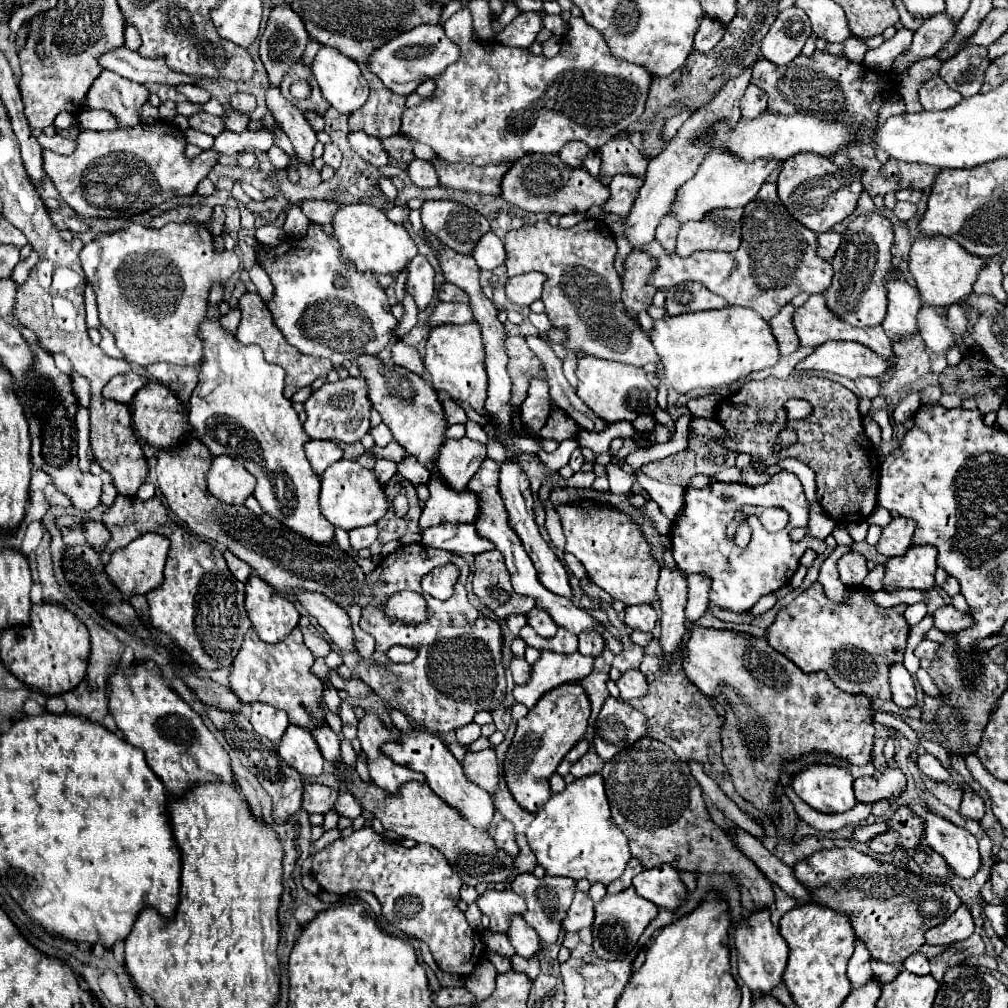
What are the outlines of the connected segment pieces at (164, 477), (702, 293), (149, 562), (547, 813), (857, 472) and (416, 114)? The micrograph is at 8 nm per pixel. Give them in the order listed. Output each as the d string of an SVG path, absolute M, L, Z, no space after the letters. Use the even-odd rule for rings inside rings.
M195 437L189 439L189 443L187 443L187 447L183 447L183 451L167 451L167 453L163 451L163 453L157 453L157 479L159 479L159 487L161 487L163 495L167 497L167 503L171 507L171 511L195 535L211 539L211 541L223 545L225 549L229 549L233 555L237 555L241 561L245 561L253 569L255 575L259 575L263 581L267 581L271 587L275 587L289 601L297 599L297 591L317 591L317 593L325 595L327 599L331 599L333 603L337 603L341 609L347 609L351 605L367 607L375 599L373 587L365 581L363 569L335 541L333 543L315 543L315 541L299 535L297 531L285 527L283 523L279 523L271 515L259 517L259 515L251 513L245 505L235 507L235 505L219 503L209 493L209 489L207 489L207 473L211 469L211 463L213 463L213 455Z
M679 283L667 291L665 309L669 317L695 313L703 309L723 309L727 301L711 291L707 291L701 283Z
M145 533L141 537L137 537L135 541L131 541L127 547L115 551L109 559L109 563L105 565L105 573L111 577L111 581L117 585L117 589L125 595L145 595L151 589L159 587L159 583L163 581L163 567L167 561L167 551L169 551L169 539L159 535L159 533Z
M599 773L575 779L563 793L551 795L527 831L529 847L547 875L571 877L575 881L587 879L589 883L601 881L609 885L621 877L631 859L627 839L611 819L603 777Z
M789 375L789 379L767 377L763 381L751 381L741 391L729 395L719 405L719 423L727 429L729 439L723 443L733 453L749 453L767 465L775 465L783 457L797 457L809 465L817 475L817 501L825 513L837 523L861 523L877 507L877 479L879 459L877 453L863 435L863 417L857 409L859 399L839 383L823 377ZM789 399L811 401L813 413L799 421L787 419L785 403ZM789 425L797 433L797 443L775 451L779 445L779 433Z
M469 9L451 15L443 29L449 39L463 47L463 55L459 63L453 63L443 75L435 77L437 91L429 101L403 111L399 133L411 143L429 145L435 155L447 163L461 161L477 167L501 165L525 153L559 153L559 149L571 141L583 141L591 149L601 149L613 137L623 135L643 113L653 75L645 67L617 59L609 51L605 37L583 17L571 17L569 31L561 39L561 51L553 59L543 59L543 55L535 57L529 49L473 41L473 17Z

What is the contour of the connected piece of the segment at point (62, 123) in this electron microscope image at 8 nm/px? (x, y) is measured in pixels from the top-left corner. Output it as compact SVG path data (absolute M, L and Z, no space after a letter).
M61 111L59 115L57 115L57 119L55 119L55 127L57 129L67 129L67 127L71 127L71 125L75 125L77 123L77 115L75 113L67 113L67 111Z

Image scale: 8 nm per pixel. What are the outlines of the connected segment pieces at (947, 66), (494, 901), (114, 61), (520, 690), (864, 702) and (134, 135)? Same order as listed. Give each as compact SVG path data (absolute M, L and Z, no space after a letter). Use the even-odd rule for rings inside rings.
M969 46L957 53L951 60L941 65L943 81L959 91L963 97L973 97L979 93L985 69L989 65L987 47Z
M505 889L501 893L499 891L485 891L485 895L477 899L477 905L491 919L489 931L491 933L505 933L505 935L509 931L511 917L523 915L527 911L523 897L519 897L511 889Z
M127 47L111 49L103 53L97 61L103 69L115 71L117 75L127 77L129 81L135 81L135 83L159 83L159 85L199 83L197 79L187 79L187 75L169 71L163 59L147 59Z
M573 651L569 655L559 653L541 653L541 659L533 665L531 681L527 685L515 685L513 697L517 703L523 703L525 707L533 707L541 695L551 691L553 687L569 681L581 681L593 671L593 655L583 655L579 651Z
M693 625L689 637L683 641L679 657L689 681L695 683L701 693L721 703L727 711L725 725L721 727L723 763L729 769L737 793L757 809L763 809L769 817L775 815L775 787L781 761L797 759L813 749L829 751L853 765L865 765L869 761L875 735L871 725L871 701L865 695L851 695L837 689L823 671L803 673L785 655L769 647L765 637L759 639L749 633Z
M159 119L159 121L153 123L153 125L139 123L139 125L135 125L135 127L119 127L119 129L115 129L115 131L91 131L91 129L87 129L87 131L81 131L81 133L79 133L79 137L77 137L77 149L75 149L75 153L69 155L69 157L57 155L57 153L53 153L53 151L43 151L43 167L45 167L47 175L49 175L49 179L55 183L55 187L57 187L61 199L63 199L75 213L79 213L79 215L83 215L83 217L131 217L131 215L143 213L143 211L147 211L147 209L151 209L151 207L155 207L155 205L159 205L159 203L163 203L163 201L167 201L167 199L171 199L171 197L175 197L175 195L191 195L191 193L195 193L199 181L207 177L207 173L211 171L211 167L217 163L219 153L213 151L213 149L207 149L207 151L203 151L201 155L197 155L197 157L193 157L193 159L187 159L187 155L185 155L185 151L183 151L185 143L187 143L187 141L185 141L185 133L183 133L181 129L177 129L175 123L165 121L165 119Z

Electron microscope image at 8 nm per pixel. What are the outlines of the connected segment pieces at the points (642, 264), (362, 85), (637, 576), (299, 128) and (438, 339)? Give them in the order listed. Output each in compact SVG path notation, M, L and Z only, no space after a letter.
M631 251L631 255L625 259L625 267L627 271L623 277L621 301L625 305L625 313L637 321L637 315L649 309L655 295L655 289L647 287L647 275L651 275L655 269L655 259L649 253Z
M323 45L313 59L311 71L323 97L341 113L357 111L369 97L369 85L359 65L333 47Z
M581 499L577 503L561 503L555 509L561 517L563 533L567 539L565 551L573 553L585 567L589 579L605 589L613 599L625 605L653 603L657 595L659 563L651 553L651 545L645 541L641 523L633 521L627 513L615 505Z
M279 87L267 89L267 107L273 113L275 121L279 123L279 127L291 139L299 161L303 165L311 167L313 165L313 147L315 147L317 139L315 139L315 131L311 129L311 125L307 123L303 113L281 95Z
M445 323L433 327L425 345L425 369L429 371L431 385L437 391L445 391L451 399L461 399L463 403L469 403L477 413L489 419L489 415L483 411L483 399L487 397L487 375L483 371L483 343L481 327L477 323Z

